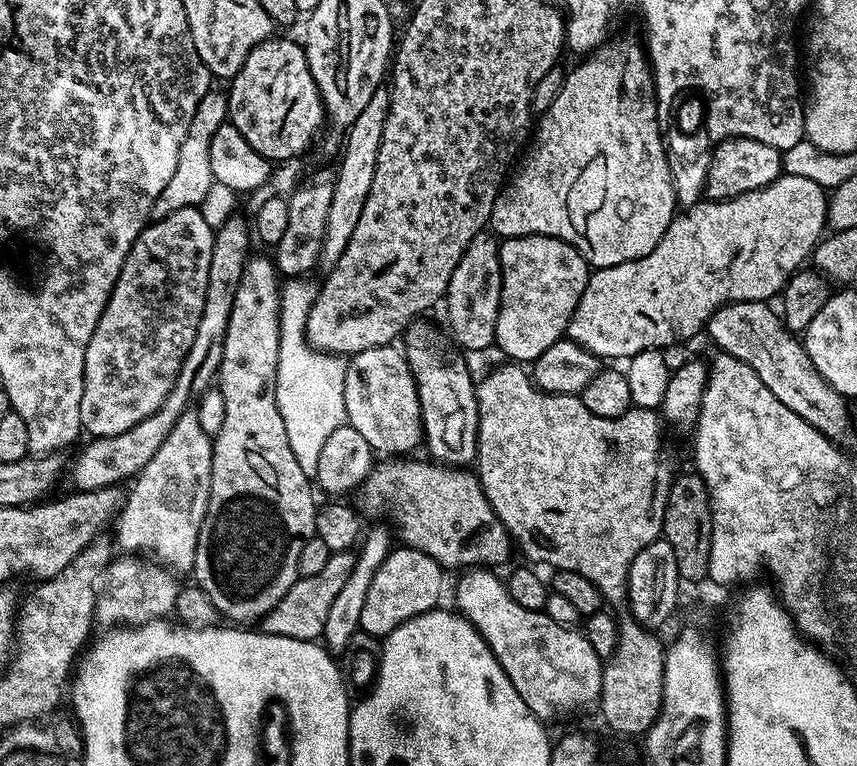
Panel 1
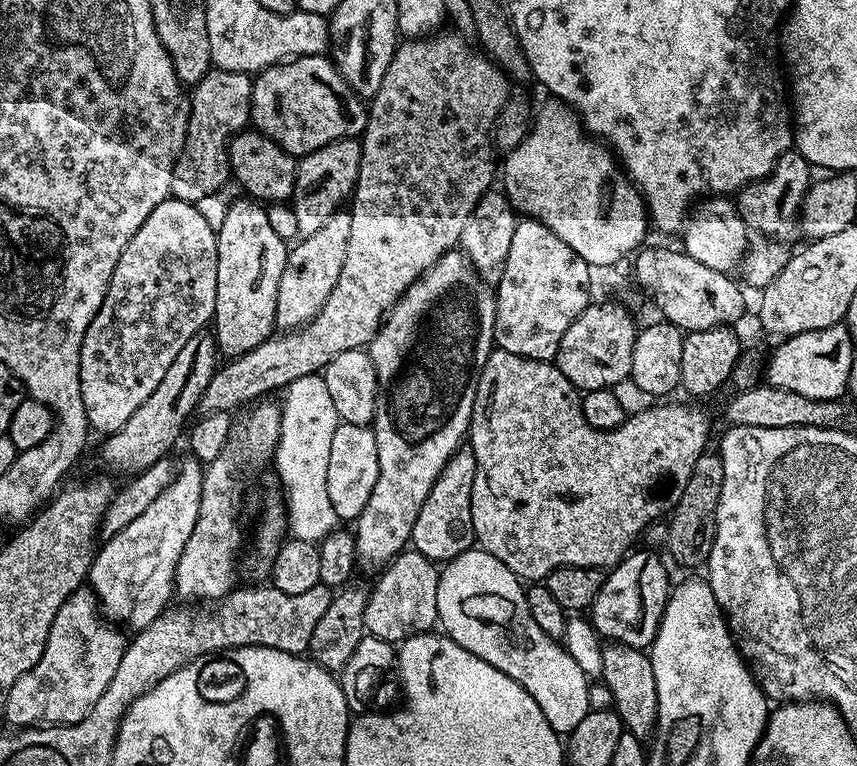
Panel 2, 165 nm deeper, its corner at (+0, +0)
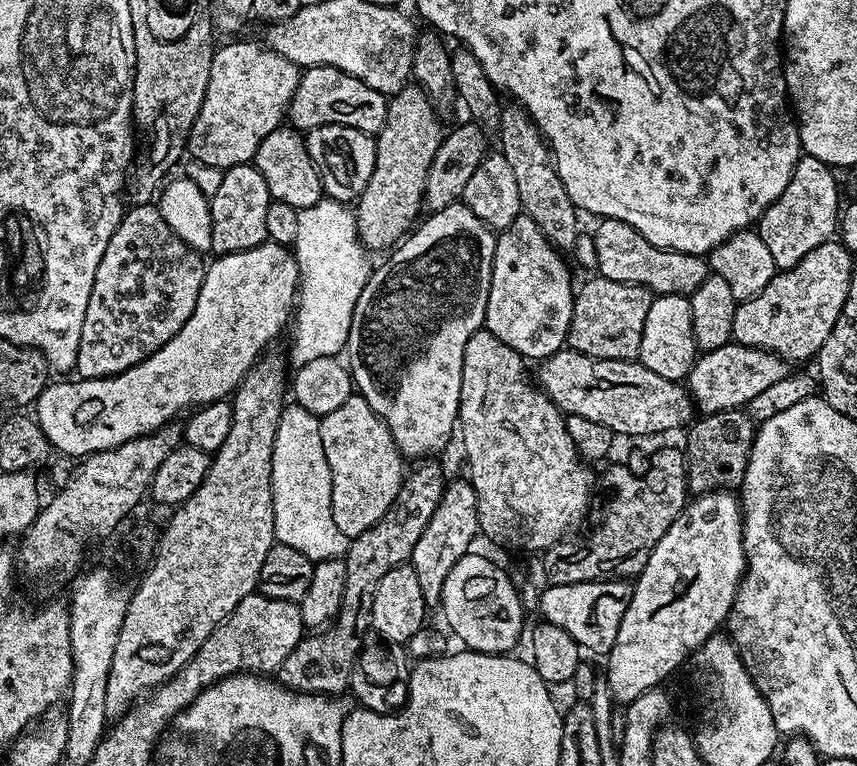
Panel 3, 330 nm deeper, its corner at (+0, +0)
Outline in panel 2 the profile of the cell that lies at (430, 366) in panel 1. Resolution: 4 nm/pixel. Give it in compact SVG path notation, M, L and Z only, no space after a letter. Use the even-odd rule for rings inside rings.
M461 446L448 459L442 474L434 482L418 518L410 541L411 547L430 561L447 562L467 552L474 544L472 530L472 487L476 477L476 459L471 447Z

